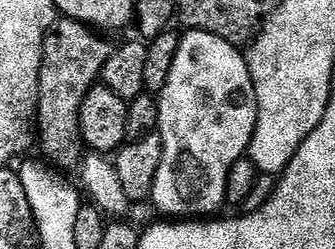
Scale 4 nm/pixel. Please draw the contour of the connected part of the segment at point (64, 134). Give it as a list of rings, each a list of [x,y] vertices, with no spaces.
[[[61,18],[60,20],[57,20],[54,30],[49,33],[46,40],[44,40],[43,45],[43,59],[42,63],[40,64],[39,69],[39,95],[37,97],[37,112],[36,112],[36,127],[38,130],[38,141],[40,137],[40,147],[44,154],[43,158],[50,162],[57,170],[60,170],[64,173],[71,173],[75,172],[80,166],[83,161],[83,155],[84,155],[84,144],[83,144],[83,134],[80,131],[80,109],[82,103],[85,101],[86,95],[89,93],[89,91],[92,89],[93,85],[97,84],[99,82],[100,73],[105,67],[106,60],[109,59],[110,55],[112,54],[113,50],[113,44],[108,43],[105,39],[107,39],[105,36],[102,36],[101,34],[95,33],[89,26],[86,26],[85,24],[76,21],[74,19],[69,18]]]

